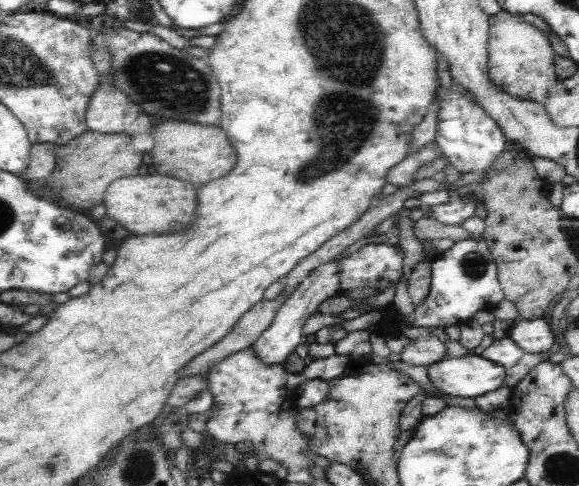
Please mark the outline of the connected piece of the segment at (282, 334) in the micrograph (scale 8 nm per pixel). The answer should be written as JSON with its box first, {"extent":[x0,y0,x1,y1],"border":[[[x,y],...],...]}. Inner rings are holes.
{"extent":[250,262,338,369],"border":[[[329,262],[314,268],[309,276],[306,276],[297,284],[295,290],[291,292],[289,298],[285,299],[275,310],[271,325],[265,332],[255,340],[250,347],[253,357],[263,369],[273,368],[274,365],[284,365],[288,356],[295,352],[295,348],[304,342],[301,336],[305,320],[317,312],[320,302],[329,299],[338,293],[338,282],[334,273],[336,262]]]}

